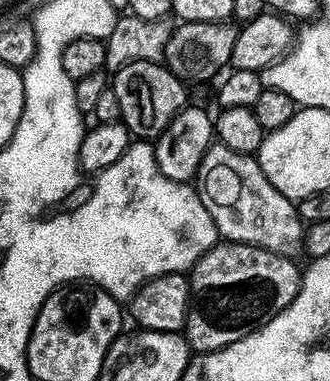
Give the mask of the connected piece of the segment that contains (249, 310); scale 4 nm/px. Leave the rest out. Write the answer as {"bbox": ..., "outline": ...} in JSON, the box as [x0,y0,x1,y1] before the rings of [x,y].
{"bbox":[185,245,301,355],"outline":[[[212,245],[189,273],[193,308],[185,322],[187,344],[206,355],[245,340],[278,313],[284,313],[298,298],[301,286],[301,269],[293,262],[291,257],[270,253],[256,245]]]}

